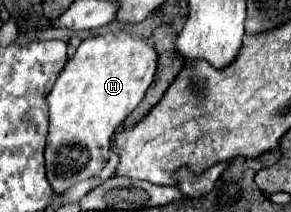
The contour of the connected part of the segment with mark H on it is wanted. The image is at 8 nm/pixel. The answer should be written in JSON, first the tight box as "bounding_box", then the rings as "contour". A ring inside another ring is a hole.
{"bounding_box":[46,30,156,194],"contour":[[[124,30],[86,38],[66,62],[46,102],[50,132],[46,140],[46,178],[56,194],[98,174],[110,156],[110,140],[128,114],[142,102],[156,72],[154,46]]]}

